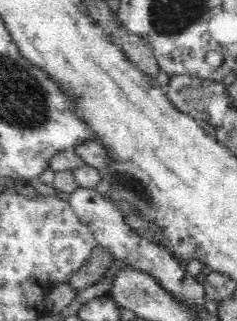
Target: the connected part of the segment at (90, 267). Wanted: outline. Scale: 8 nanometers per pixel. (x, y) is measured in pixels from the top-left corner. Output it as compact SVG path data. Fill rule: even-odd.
M97 245L93 248L90 257L82 264L82 268L78 268L76 272L72 272L65 284L68 284L75 290L92 286L110 268L110 264L114 260L115 258L108 250L105 250L102 245Z

